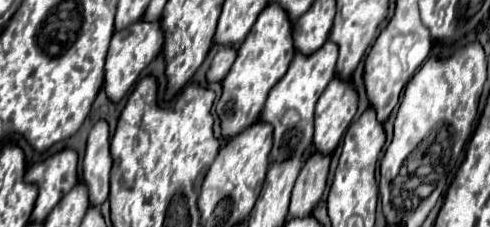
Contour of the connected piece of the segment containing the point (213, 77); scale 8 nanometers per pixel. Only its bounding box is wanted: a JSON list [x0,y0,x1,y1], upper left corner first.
[207,46,237,82]

